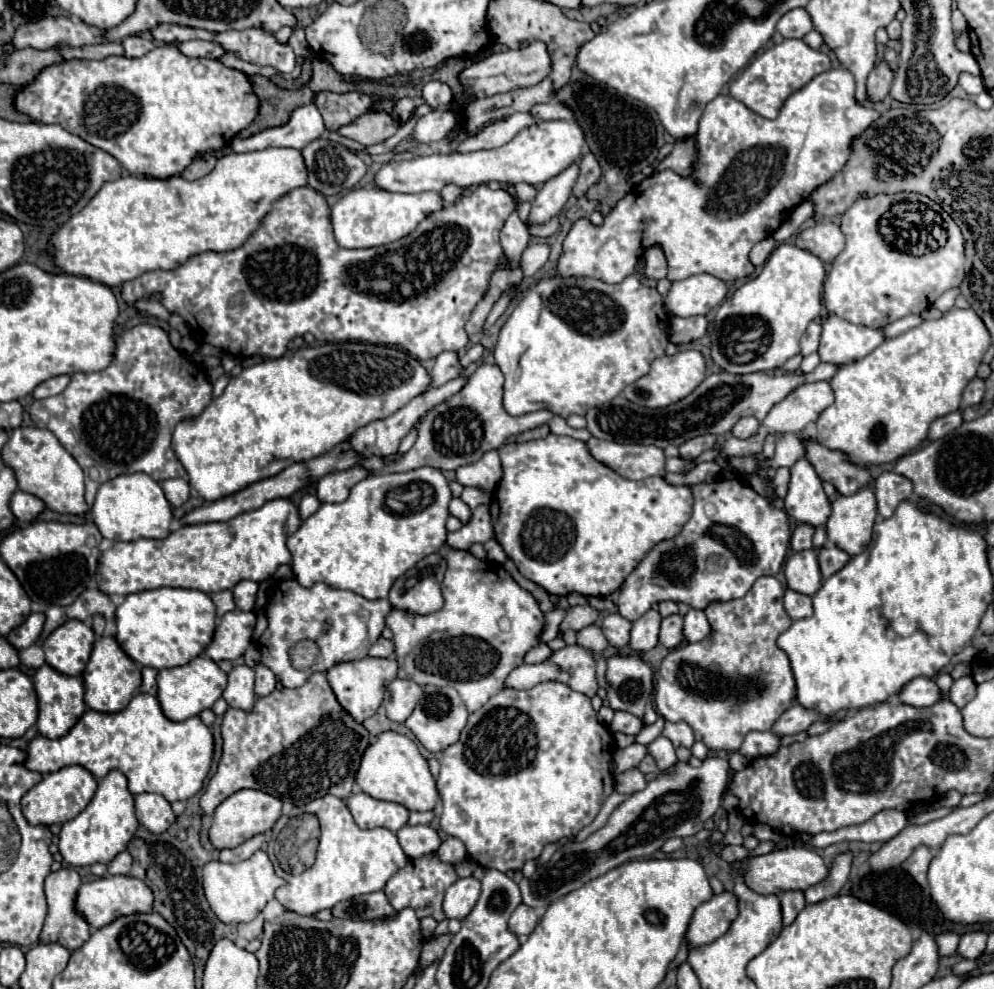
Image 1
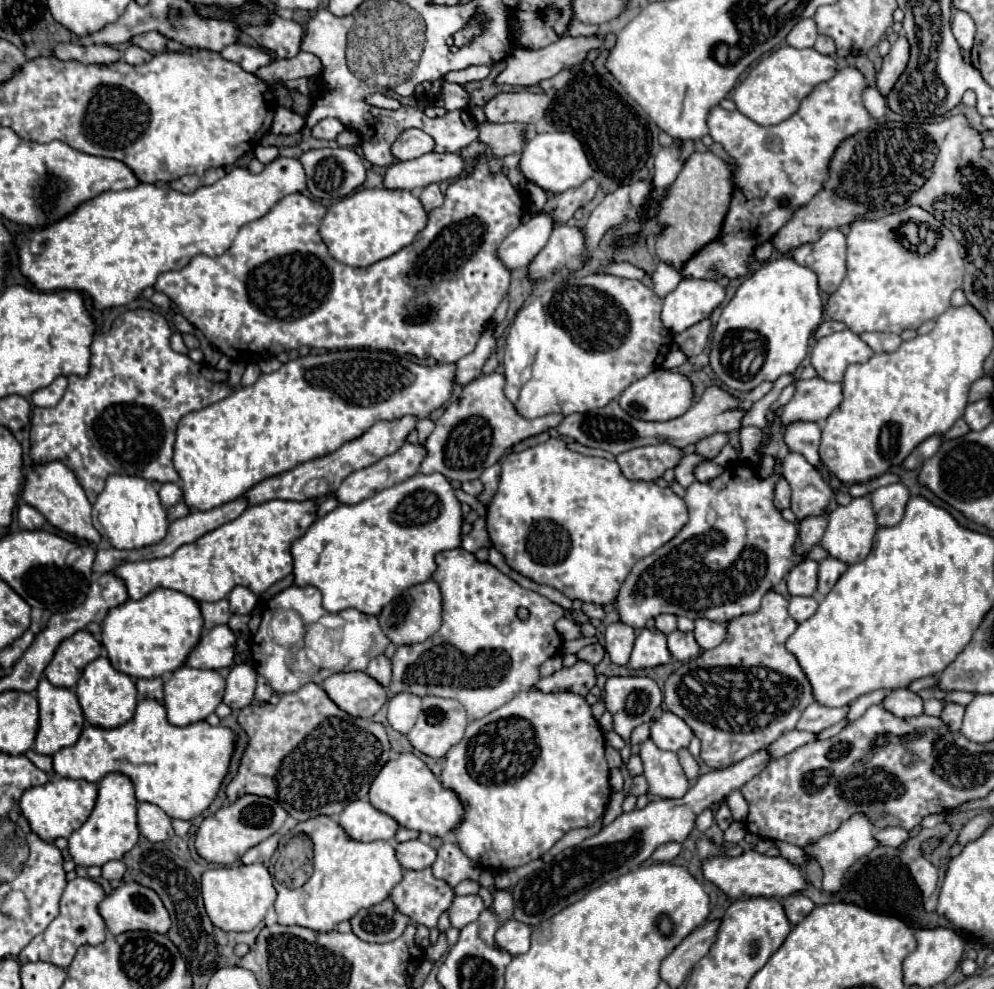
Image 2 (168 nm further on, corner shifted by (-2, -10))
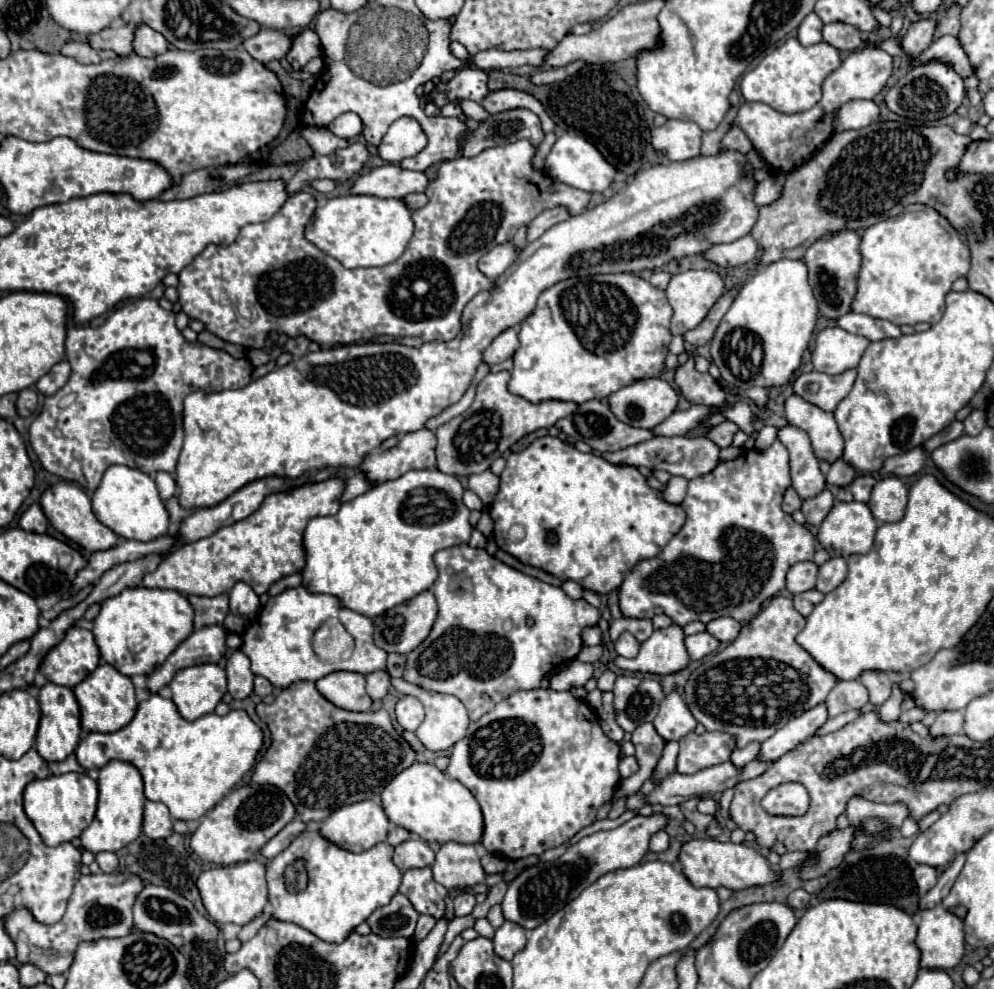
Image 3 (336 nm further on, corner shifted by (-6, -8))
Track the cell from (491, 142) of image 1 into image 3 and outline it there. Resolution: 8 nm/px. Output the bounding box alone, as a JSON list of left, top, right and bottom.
[351,163,427,197]

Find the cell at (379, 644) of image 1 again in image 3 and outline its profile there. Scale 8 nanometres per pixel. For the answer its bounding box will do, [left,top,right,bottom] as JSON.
[367,671,391,701]

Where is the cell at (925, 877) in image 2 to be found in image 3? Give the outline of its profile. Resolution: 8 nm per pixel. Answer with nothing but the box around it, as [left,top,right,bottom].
[913,865,937,897]

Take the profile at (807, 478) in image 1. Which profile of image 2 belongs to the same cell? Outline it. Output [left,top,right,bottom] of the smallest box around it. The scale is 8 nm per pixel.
[783,453,833,521]

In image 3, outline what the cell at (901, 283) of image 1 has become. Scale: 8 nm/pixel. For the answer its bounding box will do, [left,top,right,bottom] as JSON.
[851,207,969,325]

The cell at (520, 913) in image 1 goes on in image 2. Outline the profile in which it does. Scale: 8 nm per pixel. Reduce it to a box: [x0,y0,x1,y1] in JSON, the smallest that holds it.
[495,919,531,955]

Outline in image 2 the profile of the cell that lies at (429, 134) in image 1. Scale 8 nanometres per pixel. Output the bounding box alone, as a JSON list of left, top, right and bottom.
[391,127,433,161]

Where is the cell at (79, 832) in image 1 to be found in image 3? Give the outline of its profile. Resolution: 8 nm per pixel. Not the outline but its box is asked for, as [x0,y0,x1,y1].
[81,761,143,853]

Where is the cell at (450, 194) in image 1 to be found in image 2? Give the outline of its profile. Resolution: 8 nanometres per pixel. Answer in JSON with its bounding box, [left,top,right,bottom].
[419,185,443,211]

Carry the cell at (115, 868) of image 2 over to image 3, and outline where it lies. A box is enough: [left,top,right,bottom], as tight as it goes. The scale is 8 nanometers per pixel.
[95,853,119,873]

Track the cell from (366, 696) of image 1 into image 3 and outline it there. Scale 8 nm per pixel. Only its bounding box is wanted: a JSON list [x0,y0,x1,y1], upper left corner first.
[317,671,373,711]

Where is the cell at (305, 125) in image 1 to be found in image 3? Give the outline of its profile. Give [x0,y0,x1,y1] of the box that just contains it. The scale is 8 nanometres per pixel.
[327,113,361,139]

